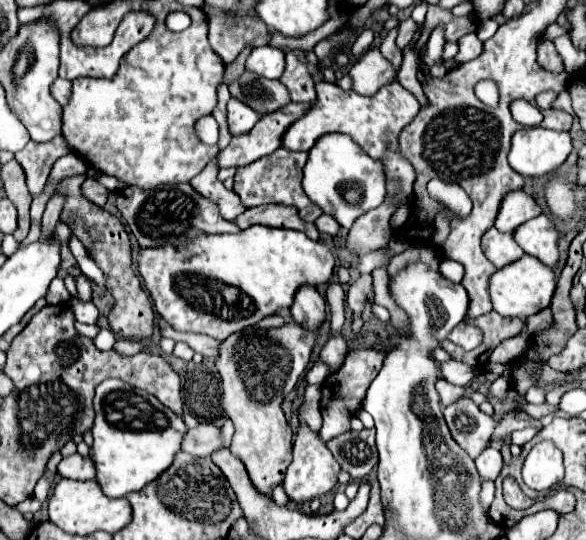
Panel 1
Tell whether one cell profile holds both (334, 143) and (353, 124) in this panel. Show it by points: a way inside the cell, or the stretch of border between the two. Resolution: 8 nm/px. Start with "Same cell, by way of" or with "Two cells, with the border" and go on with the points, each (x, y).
Two cells, with the border (308, 153), (310, 148), (324, 134), (334, 132), (347, 134), (368, 156), (384, 162), (385, 177), (387, 179)

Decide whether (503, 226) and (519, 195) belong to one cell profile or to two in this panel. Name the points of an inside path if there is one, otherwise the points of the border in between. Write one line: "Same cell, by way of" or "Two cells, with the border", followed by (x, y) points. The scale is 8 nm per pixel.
Same cell, by way of (503, 222)

